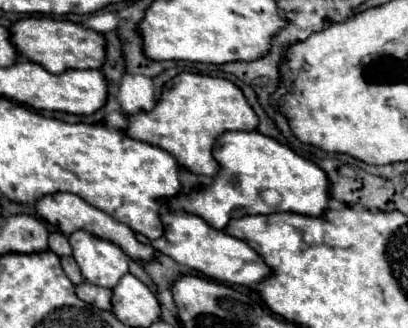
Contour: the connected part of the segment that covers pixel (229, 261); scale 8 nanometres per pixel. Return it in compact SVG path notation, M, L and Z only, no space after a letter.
M162 214L162 220L166 224L166 234L158 240L148 240L142 234L136 234L136 238L142 244L150 244L154 250L174 258L178 264L184 264L192 270L198 270L200 274L226 282L226 284L244 284L244 286L256 286L264 278L272 274L270 266L262 260L262 256L252 250L244 240L234 238L222 230L212 228L208 222L204 222L196 214L186 214L186 216L176 216L176 214Z

